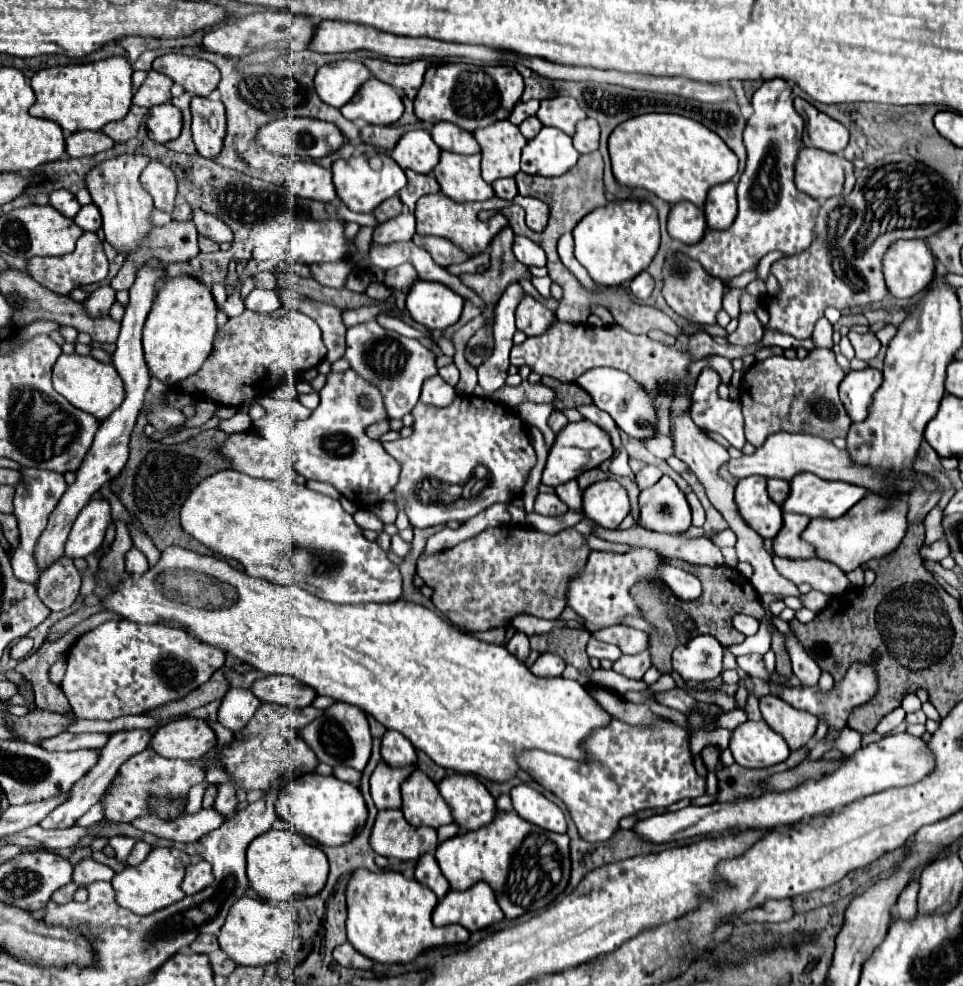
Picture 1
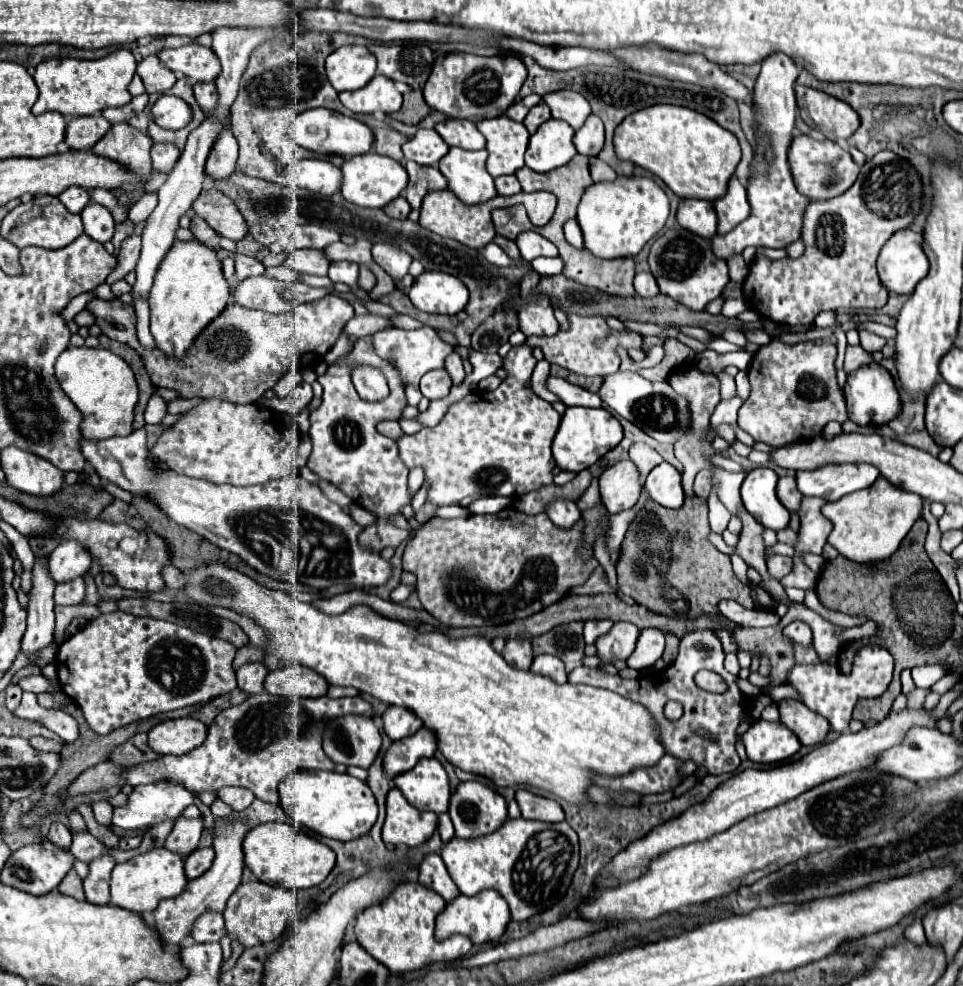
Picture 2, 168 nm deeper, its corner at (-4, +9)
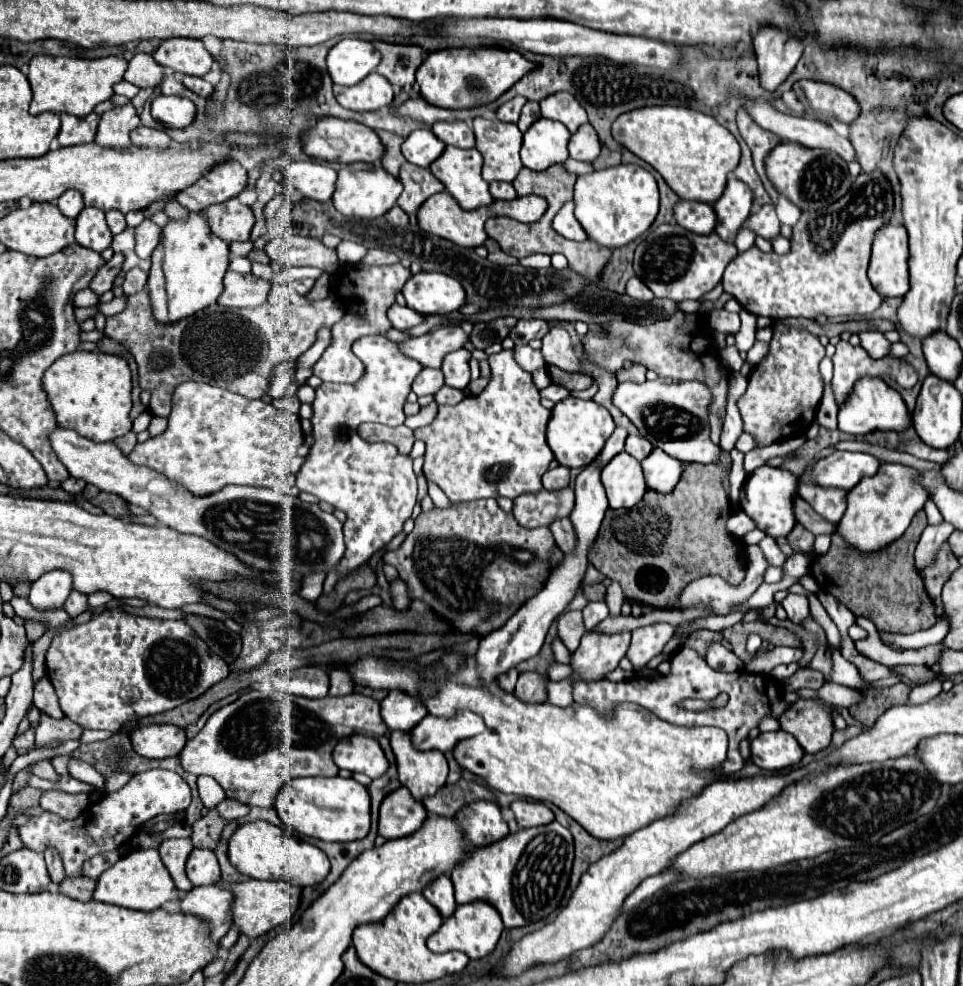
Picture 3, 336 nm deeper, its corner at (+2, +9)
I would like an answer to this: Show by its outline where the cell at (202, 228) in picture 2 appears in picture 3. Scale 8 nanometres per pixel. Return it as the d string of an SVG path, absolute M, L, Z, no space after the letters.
M169 200L169 202L167 202L165 214L167 214L169 218L187 218L187 216L189 216L189 212L187 212L181 204L177 204L175 200Z

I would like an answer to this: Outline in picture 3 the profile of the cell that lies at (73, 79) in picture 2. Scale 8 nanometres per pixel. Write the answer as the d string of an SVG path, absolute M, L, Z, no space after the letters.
M35 56L29 62L27 80L33 90L33 102L29 114L41 112L69 112L73 116L85 116L93 108L113 96L113 84L123 80L127 70L127 60L117 56L107 56L99 60L85 58L53 58L53 56Z

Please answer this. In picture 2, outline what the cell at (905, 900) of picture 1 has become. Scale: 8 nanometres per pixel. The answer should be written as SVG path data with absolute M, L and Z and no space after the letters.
M913 920L913 924L905 930L905 938L909 942L923 942L923 940L927 940L925 932L923 932L923 926L921 926L921 920Z

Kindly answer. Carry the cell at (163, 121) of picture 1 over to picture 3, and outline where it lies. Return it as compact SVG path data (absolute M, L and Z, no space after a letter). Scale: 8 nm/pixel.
M157 96L151 104L151 116L165 128L185 128L195 118L195 104L179 96Z

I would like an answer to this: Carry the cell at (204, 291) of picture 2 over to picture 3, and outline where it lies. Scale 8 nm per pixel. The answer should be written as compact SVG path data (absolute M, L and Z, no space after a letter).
M191 212L187 220L171 220L163 228L159 246L151 256L147 290L153 318L159 324L175 324L183 318L215 304L223 292L223 276L229 266L229 246L217 238L201 212Z

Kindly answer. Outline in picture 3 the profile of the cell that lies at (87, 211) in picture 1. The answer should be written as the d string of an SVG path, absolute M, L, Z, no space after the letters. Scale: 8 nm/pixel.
M83 208L77 216L77 244L91 248L95 252L103 252L111 246L113 234L105 222L105 214L99 208Z

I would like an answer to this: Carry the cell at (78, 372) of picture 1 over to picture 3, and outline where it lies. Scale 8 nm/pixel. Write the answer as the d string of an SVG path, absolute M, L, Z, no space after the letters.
M75 350L57 358L43 376L43 386L61 428L75 430L93 442L115 440L131 430L131 374L123 358Z

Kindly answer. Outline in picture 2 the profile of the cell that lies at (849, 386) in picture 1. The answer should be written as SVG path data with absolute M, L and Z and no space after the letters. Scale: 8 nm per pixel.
M869 364L853 374L847 376L845 384L845 400L847 400L847 414L849 420L857 426L883 426L891 420L895 420L901 412L901 398L897 392L897 386L893 382L893 376L881 366L881 364Z

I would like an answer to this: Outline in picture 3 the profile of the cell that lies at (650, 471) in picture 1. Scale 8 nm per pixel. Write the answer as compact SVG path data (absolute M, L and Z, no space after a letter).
M627 436L627 442L625 442L625 452L631 454L635 460L645 460L645 456L649 456L653 450L653 444L643 438L643 436Z

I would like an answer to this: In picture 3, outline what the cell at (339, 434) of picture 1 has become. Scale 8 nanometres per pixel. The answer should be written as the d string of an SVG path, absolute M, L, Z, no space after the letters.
M385 336L357 338L353 352L357 352L357 358L365 364L365 378L357 382L357 386L323 382L317 388L311 416L315 442L297 474L297 488L301 492L309 492L347 514L343 524L347 550L341 566L337 566L339 574L363 566L377 550L391 542L391 538L403 530L417 502L417 476L411 458L399 454L393 444L371 444L363 440L357 428L363 422L403 424L403 406L423 366L405 358L395 342L389 342Z

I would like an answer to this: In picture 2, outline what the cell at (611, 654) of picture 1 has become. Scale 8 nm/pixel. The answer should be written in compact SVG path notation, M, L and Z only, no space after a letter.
M587 620L585 622L585 628L583 628L583 638L585 638L585 644L595 644L595 640L601 636L601 634L605 634L605 632L609 632L609 628L613 626L613 622L611 620Z

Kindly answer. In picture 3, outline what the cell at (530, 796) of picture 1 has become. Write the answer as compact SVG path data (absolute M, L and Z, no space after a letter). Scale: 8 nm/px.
M515 800L511 804L511 810L519 822L521 828L531 828L531 826L543 826L555 820L551 808L547 808L543 802L535 802L535 800Z

